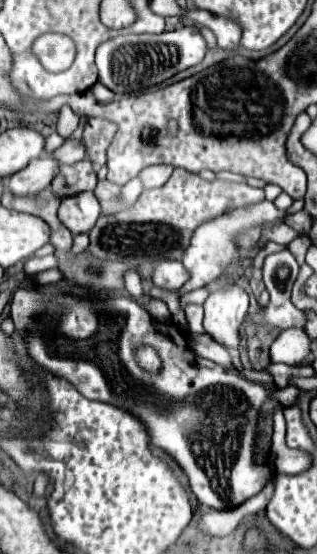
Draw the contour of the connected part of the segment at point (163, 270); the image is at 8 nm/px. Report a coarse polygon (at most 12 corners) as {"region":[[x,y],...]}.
{"region":[[181,261],[155,263],[151,279],[161,289],[177,291],[189,279]]}

